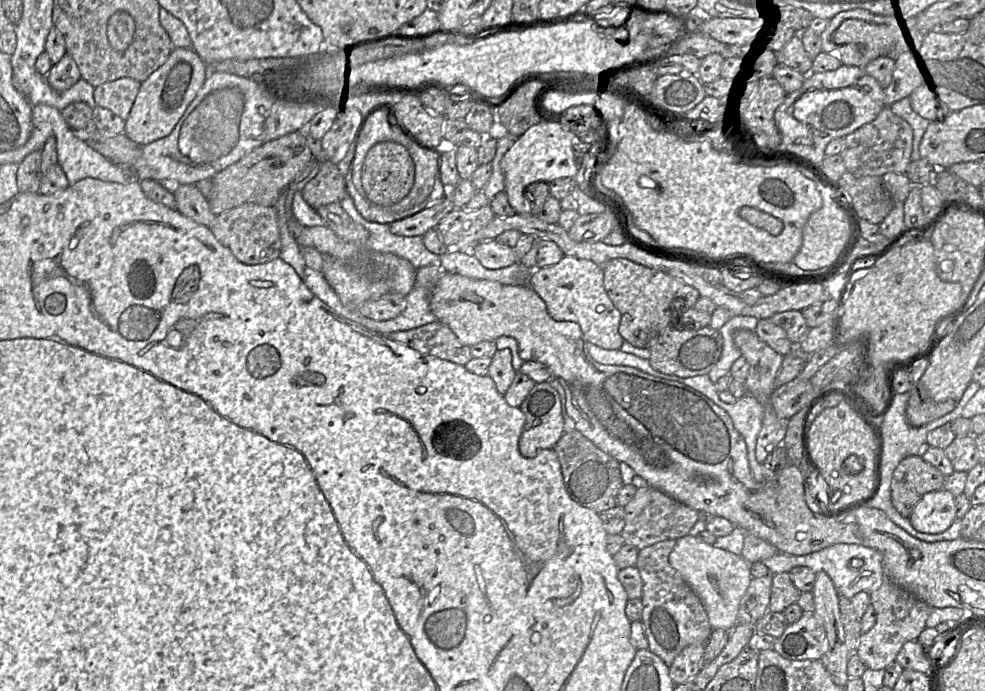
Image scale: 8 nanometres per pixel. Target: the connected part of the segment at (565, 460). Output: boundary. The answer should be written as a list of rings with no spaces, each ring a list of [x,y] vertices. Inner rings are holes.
[[[578,430],[564,433],[555,444],[567,492],[580,505],[602,513],[617,505],[617,495],[624,485],[619,461],[598,448]]]

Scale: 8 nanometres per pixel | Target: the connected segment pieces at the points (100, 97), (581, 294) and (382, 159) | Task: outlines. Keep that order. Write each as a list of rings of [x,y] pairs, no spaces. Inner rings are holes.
[[[120,78],[104,83],[94,90],[96,106],[109,109],[126,120],[140,87],[141,83],[132,78]]]
[[[564,255],[555,265],[533,270],[528,285],[544,300],[554,320],[576,322],[589,343],[608,350],[618,350],[624,342],[619,333],[621,313],[606,293],[603,266],[588,259]]]
[[[378,142],[365,157],[361,183],[367,197],[374,203],[390,206],[399,202],[411,189],[415,179],[415,165],[409,151],[396,142]]]

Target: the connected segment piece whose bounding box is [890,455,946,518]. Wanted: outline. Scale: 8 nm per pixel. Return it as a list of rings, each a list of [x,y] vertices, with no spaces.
[[[920,455],[903,459],[892,475],[890,495],[893,507],[901,516],[909,518],[926,493],[943,489],[945,478]]]

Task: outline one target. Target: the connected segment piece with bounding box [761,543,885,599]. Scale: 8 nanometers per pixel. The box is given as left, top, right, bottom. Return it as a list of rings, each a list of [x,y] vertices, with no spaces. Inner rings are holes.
[[[838,543],[811,554],[798,556],[777,553],[761,562],[767,566],[771,571],[771,574],[774,575],[783,572],[789,573],[797,566],[808,567],[814,572],[823,571],[831,578],[839,595],[848,599],[851,599],[861,591],[871,593],[885,578],[882,568],[882,553],[877,549],[858,544]],[[852,558],[859,558],[863,561],[862,566],[859,569],[850,568],[850,560]]]

